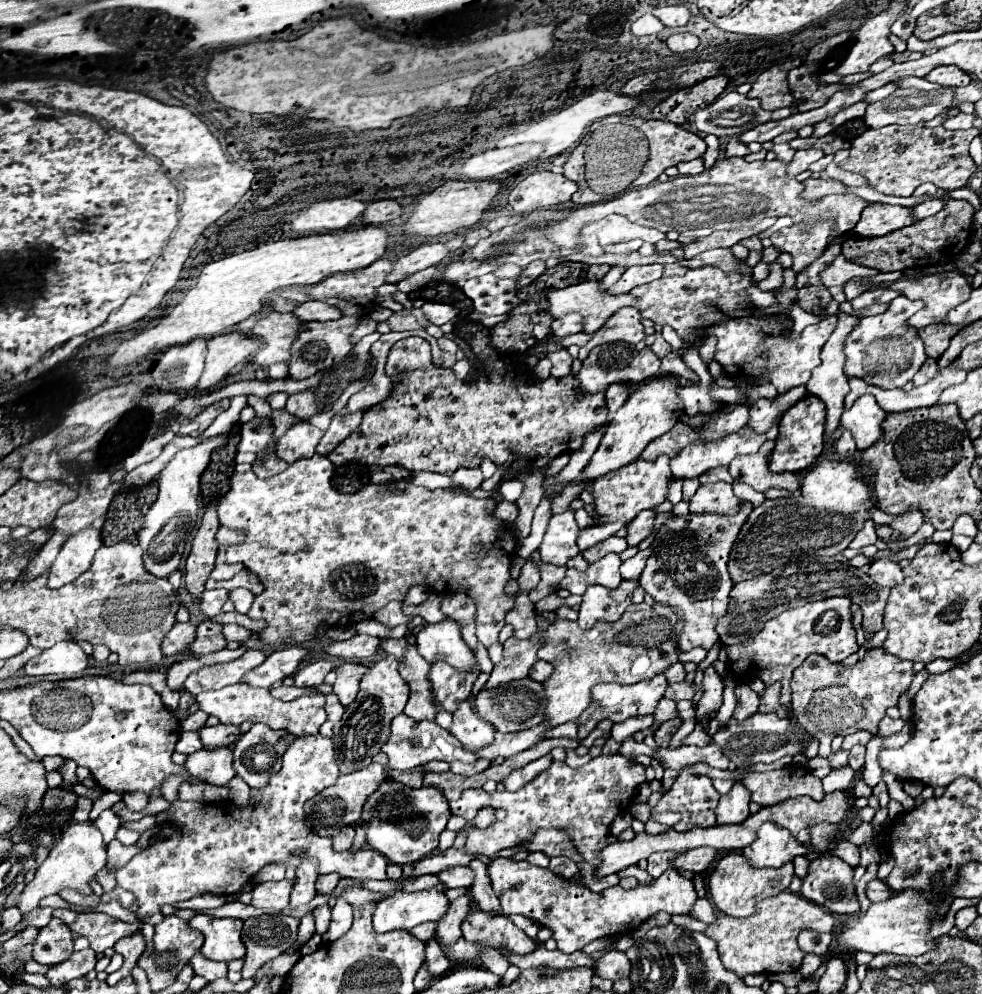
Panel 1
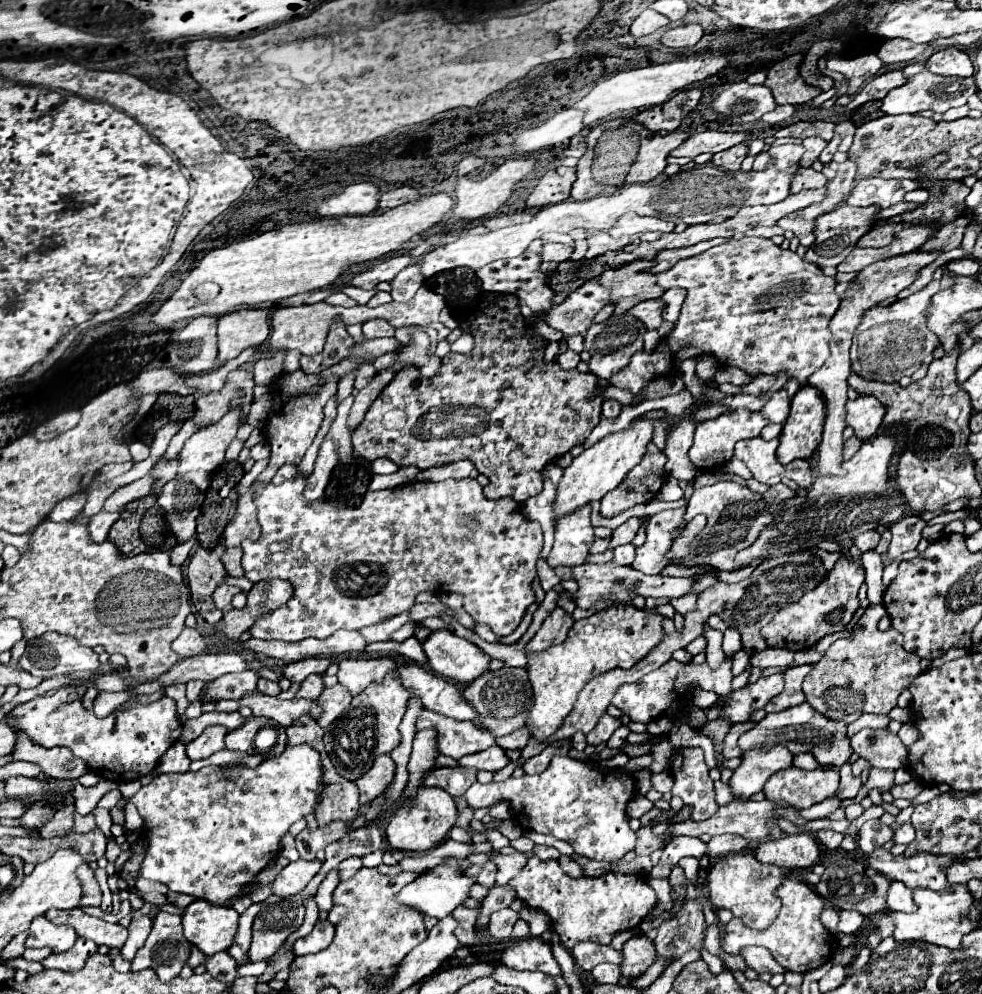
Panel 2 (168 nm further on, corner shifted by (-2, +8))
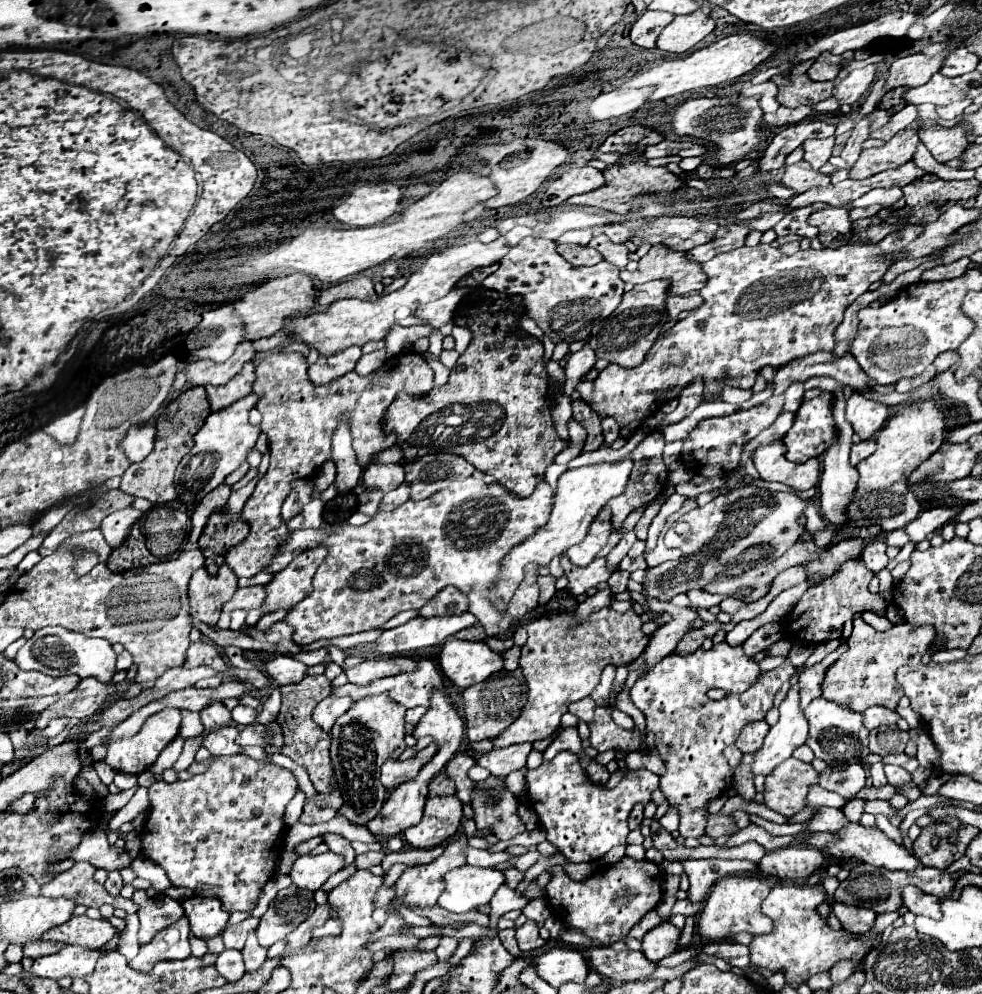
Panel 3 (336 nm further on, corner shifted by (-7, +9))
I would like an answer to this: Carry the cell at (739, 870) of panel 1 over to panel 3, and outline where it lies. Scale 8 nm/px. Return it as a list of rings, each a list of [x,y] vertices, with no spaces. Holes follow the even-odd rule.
[[[741,873],[725,875],[715,883],[715,887],[711,889],[711,895],[705,901],[703,913],[697,923],[699,935],[703,939],[721,941],[741,931],[747,931],[751,935],[773,931],[773,919],[761,913],[761,903],[769,895],[769,891],[771,891],[771,885],[765,877],[753,877],[753,875],[741,875]]]

